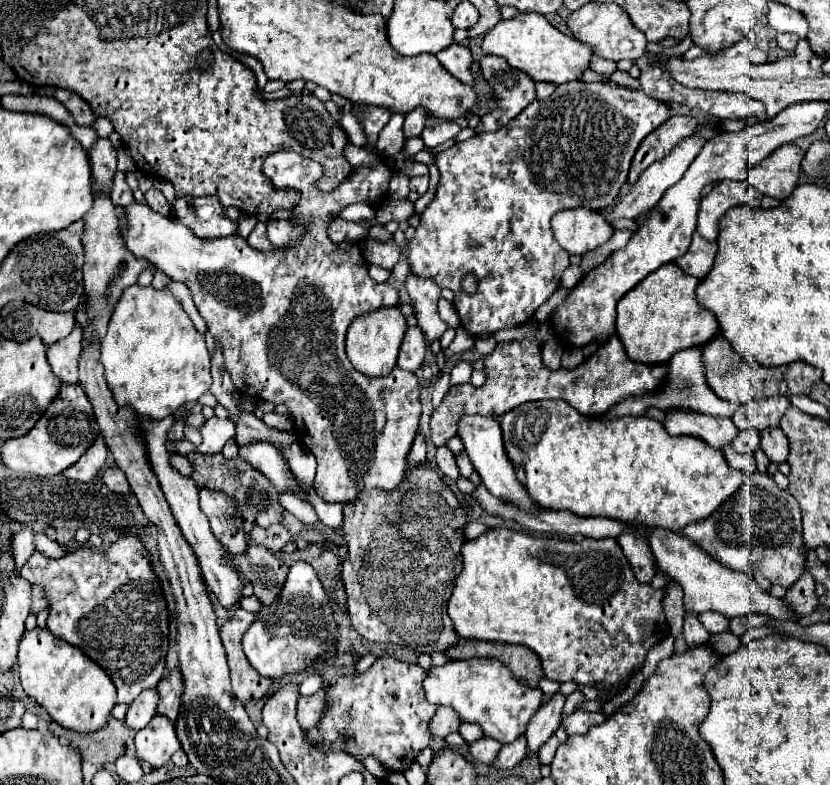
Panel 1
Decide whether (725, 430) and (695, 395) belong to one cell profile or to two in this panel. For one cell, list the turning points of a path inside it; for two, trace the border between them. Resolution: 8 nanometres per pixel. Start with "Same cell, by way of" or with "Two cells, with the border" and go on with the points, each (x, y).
Two cells, with the border (667, 413), (672, 410), (685, 410), (695, 412), (696, 414), (707, 414), (708, 416), (731, 418)

